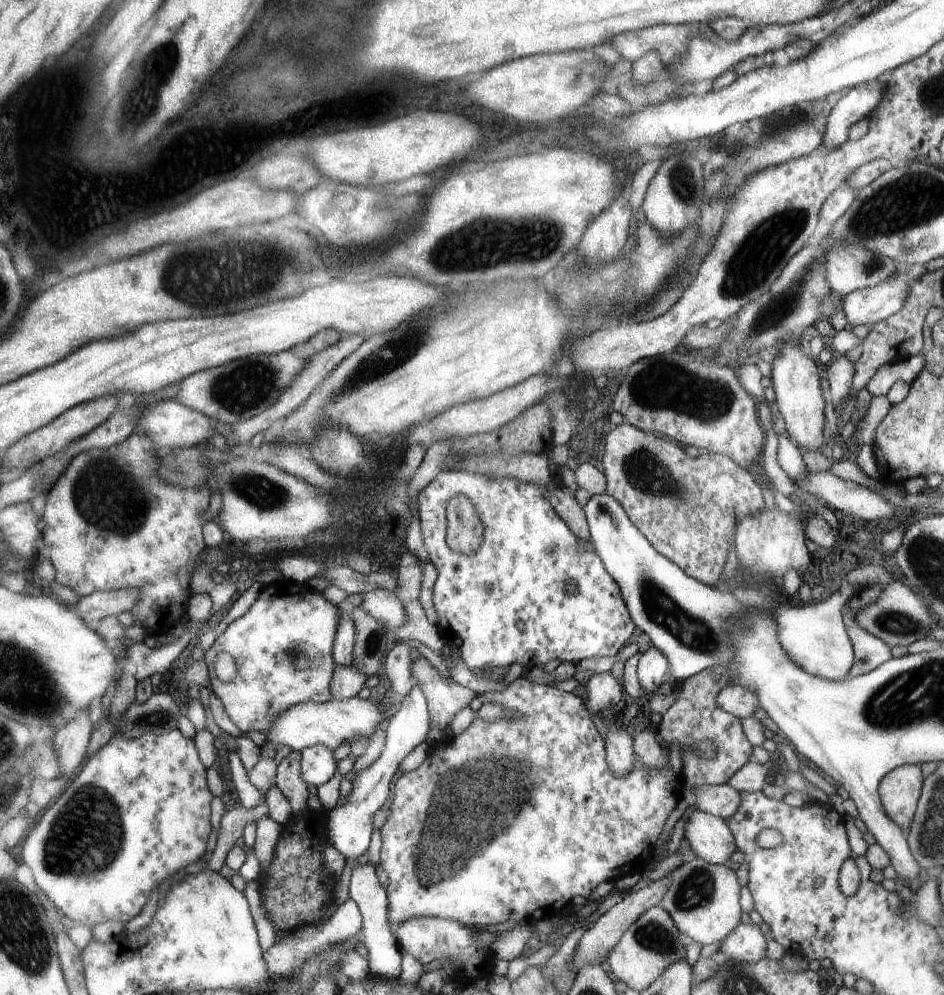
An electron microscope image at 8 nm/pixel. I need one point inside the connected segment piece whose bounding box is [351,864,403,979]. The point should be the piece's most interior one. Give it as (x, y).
(379, 936)

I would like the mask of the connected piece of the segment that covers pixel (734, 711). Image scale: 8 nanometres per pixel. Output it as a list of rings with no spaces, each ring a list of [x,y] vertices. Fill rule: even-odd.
[[[739,684],[723,687],[716,696],[716,704],[725,712],[743,720],[751,717],[758,706],[756,694]]]

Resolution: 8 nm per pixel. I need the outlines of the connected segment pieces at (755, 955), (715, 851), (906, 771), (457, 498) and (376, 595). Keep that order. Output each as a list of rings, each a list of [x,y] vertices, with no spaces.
[[[740,922],[722,942],[719,942],[716,958],[738,963],[756,963],[765,957],[768,941],[755,923]]]
[[[687,809],[682,836],[689,843],[694,856],[712,865],[723,865],[736,846],[724,819],[700,811]]]
[[[919,765],[895,767],[880,780],[878,792],[884,813],[897,826],[909,828],[920,798],[921,772]]]
[[[453,495],[448,504],[448,545],[459,553],[471,555],[484,541],[484,522],[477,514],[475,503],[466,495]]]
[[[377,589],[363,593],[364,609],[391,630],[402,627],[408,621],[408,612],[402,598],[394,592]]]

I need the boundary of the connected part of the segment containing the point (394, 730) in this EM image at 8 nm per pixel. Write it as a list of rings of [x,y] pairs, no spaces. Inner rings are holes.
[[[416,683],[413,690],[403,697],[397,712],[389,720],[386,728],[386,743],[381,754],[373,764],[353,773],[351,776],[353,790],[345,804],[335,807],[324,815],[328,840],[345,856],[346,861],[355,860],[369,850],[374,833],[373,818],[379,810],[386,808],[385,802],[391,797],[391,790],[394,790],[393,776],[395,772],[401,770],[402,762],[409,752],[426,742],[431,725],[432,720],[424,688]]]

